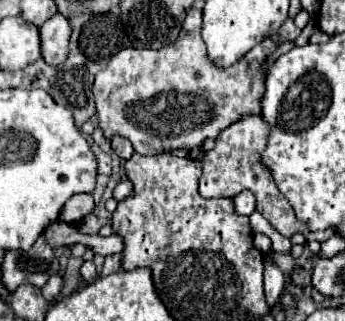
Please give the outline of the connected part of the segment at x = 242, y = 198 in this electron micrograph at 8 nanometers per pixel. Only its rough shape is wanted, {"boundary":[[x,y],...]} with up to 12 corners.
{"boundary":[[242,190],[234,198],[238,214],[250,216],[256,210],[256,196]]}

